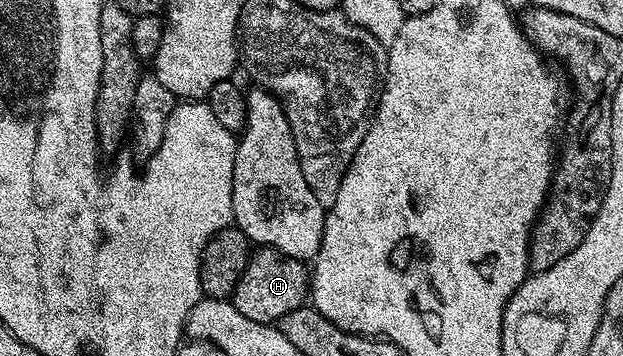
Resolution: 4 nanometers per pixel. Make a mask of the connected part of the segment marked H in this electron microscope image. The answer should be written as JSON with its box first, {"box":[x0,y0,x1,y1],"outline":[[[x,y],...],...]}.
{"box":[233,247,309,325],"outline":[[[266,247],[256,248],[233,294],[237,311],[241,311],[245,319],[269,325],[282,321],[289,311],[304,308],[309,297],[309,269],[303,265],[306,264],[298,257],[287,257]]]}

